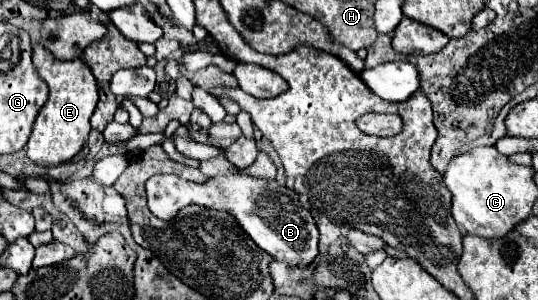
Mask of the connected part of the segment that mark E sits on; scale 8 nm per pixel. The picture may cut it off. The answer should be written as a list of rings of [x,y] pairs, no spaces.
[[[34,45],[32,61],[38,75],[46,81],[50,89],[50,97],[34,121],[34,129],[26,145],[26,153],[28,153],[28,159],[36,165],[56,167],[56,165],[68,163],[88,141],[88,133],[92,129],[90,117],[98,103],[96,79],[90,73],[90,69],[82,63],[82,59],[58,61],[52,57],[48,49],[40,45]]]

